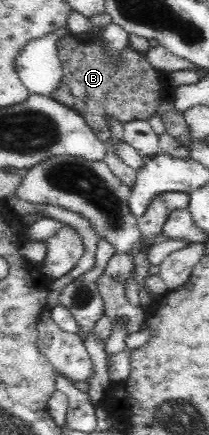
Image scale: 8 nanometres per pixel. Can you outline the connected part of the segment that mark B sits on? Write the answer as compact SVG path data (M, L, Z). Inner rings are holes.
M62 37L57 41L56 44L57 54L62 66L62 75L63 78L61 79L61 84L52 92L52 98L55 99L57 102L60 102L61 104L64 104L65 106L68 106L70 109L73 109L74 111L77 111L83 119L85 119L85 123L91 127L91 130L93 133L95 133L95 136L102 142L105 143L109 138L112 136L110 133L109 127L107 126L107 121L105 121L105 116L112 116L112 118L116 118L117 120L120 120L120 122L131 122L131 120L147 120L153 112L158 112L159 116L162 116L165 132L168 132L181 144L181 146L189 146L189 129L187 129L187 125L185 125L185 119L183 119L183 112L178 113L173 109L173 103L171 103L171 96L168 96L166 94L166 86L165 86L165 96L161 96L161 80L162 80L162 72L158 71L156 68L153 68L152 65L149 64L149 61L146 59L146 53L145 51L140 51L136 49L131 49L130 47L127 47L122 54L122 61L117 65L113 65L111 61L109 61L109 57L107 57L107 53L105 53L105 48L103 48L103 45L99 45L99 43L94 42L93 40L86 40L86 41L73 41L71 37Z

